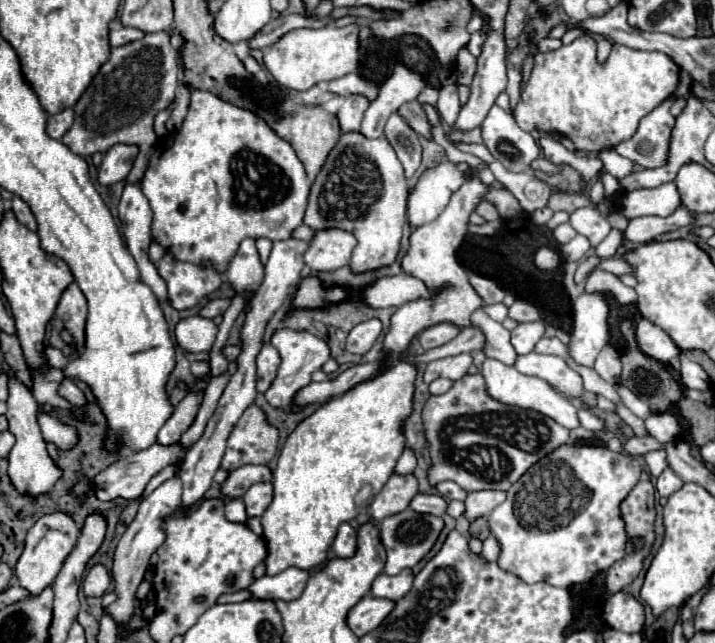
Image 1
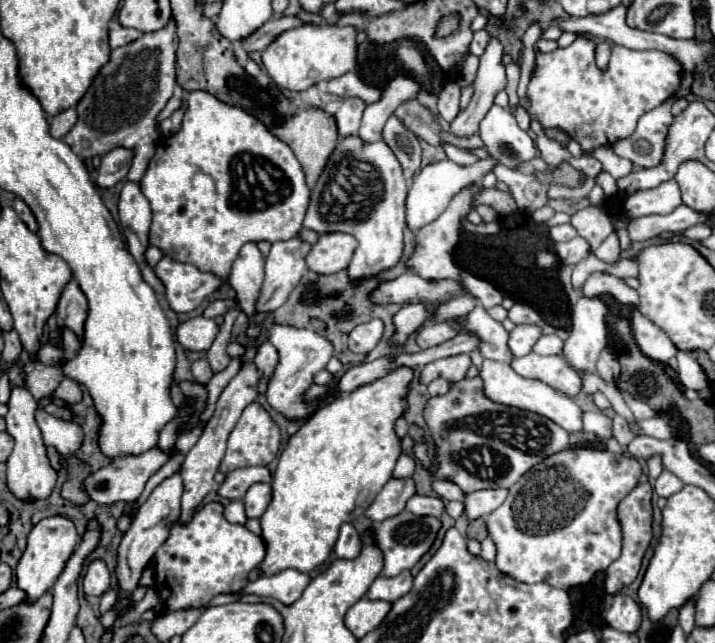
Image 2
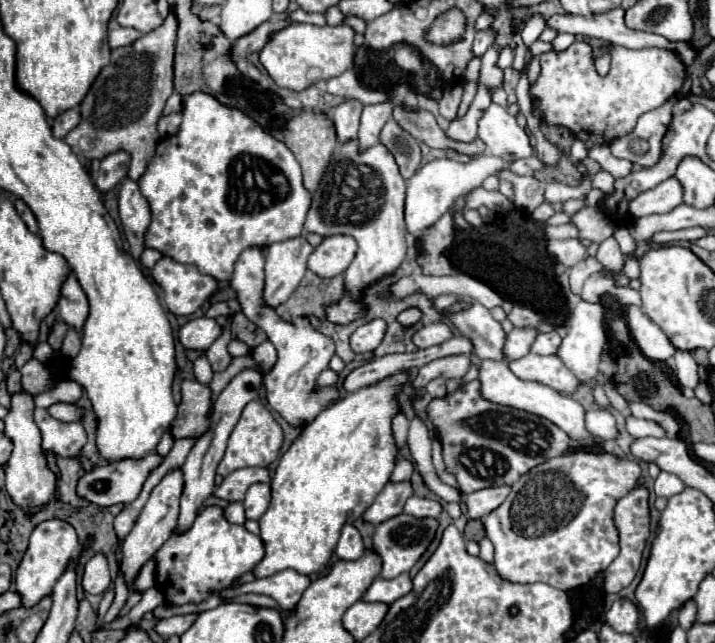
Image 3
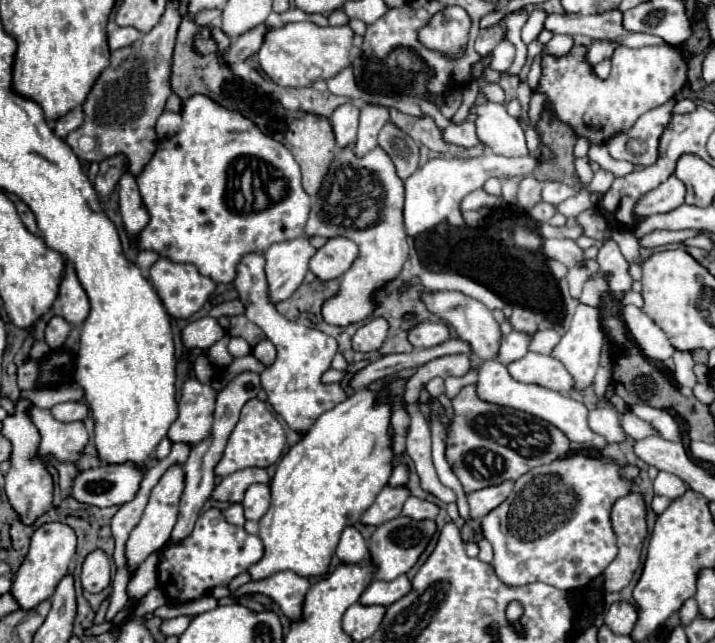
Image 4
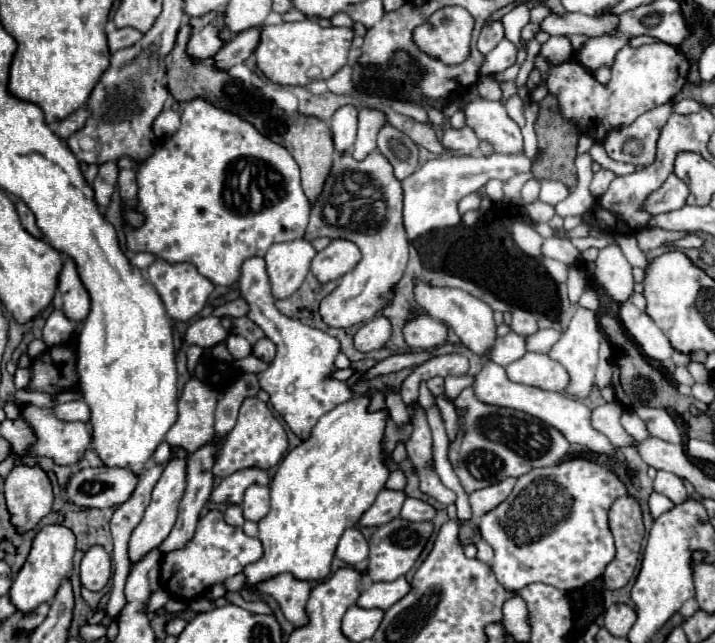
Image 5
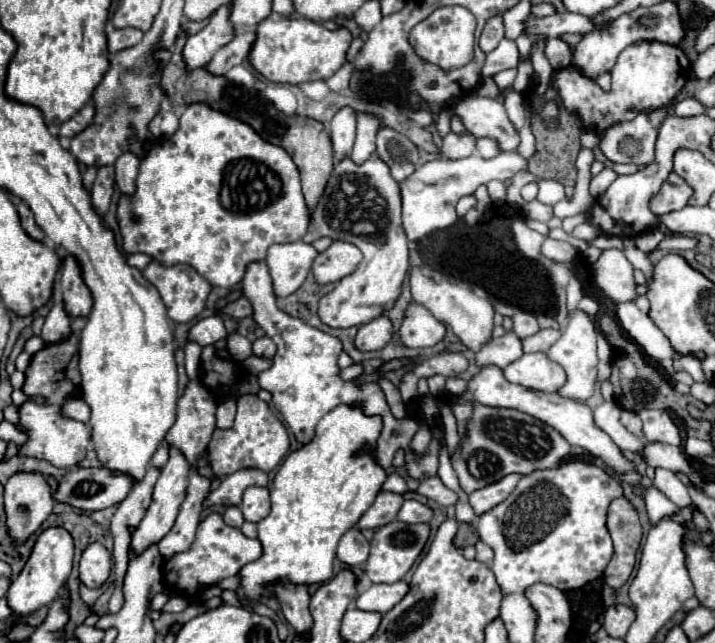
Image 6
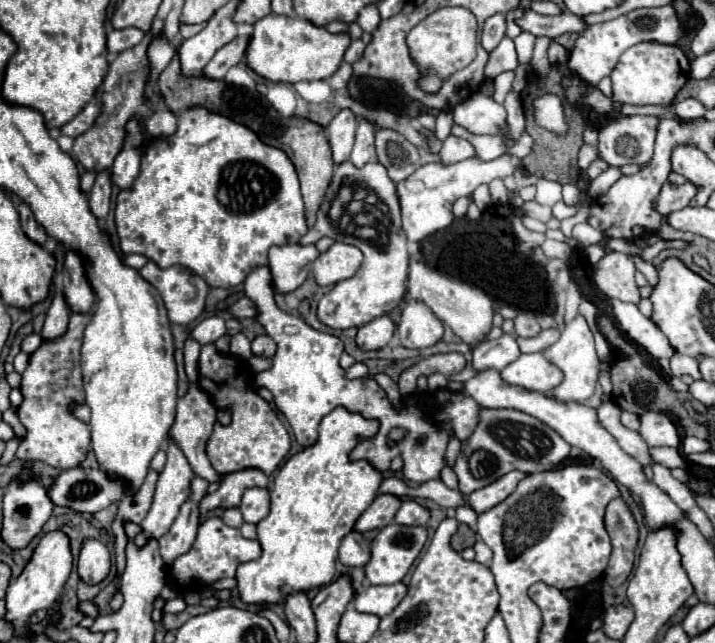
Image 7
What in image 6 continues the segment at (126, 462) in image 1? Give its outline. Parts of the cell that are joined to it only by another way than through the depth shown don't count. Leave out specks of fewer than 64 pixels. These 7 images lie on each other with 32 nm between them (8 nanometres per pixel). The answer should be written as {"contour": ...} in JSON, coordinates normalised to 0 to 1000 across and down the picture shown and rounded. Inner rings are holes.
{"contour":[[[103,728],[87,740],[87,747],[81,750],[81,762],[73,768],[73,774],[78,781],[98,784],[101,790],[109,790],[117,796],[134,796],[171,781],[185,762],[185,756],[187,756],[187,747],[182,747],[182,740],[168,734],[154,734],[151,728]]]}

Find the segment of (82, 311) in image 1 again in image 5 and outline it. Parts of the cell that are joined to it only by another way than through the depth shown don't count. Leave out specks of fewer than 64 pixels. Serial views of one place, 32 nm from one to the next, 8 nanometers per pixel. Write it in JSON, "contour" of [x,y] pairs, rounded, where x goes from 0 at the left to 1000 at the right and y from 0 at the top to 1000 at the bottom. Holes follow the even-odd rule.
{"contour":[[[92,404],[84,423],[81,448],[87,454],[87,482],[101,501],[115,501],[126,485],[126,460],[117,448],[103,404]]]}

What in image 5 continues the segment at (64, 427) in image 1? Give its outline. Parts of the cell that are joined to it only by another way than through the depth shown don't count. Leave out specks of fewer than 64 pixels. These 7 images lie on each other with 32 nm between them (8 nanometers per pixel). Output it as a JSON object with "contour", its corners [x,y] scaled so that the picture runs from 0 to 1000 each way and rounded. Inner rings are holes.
{"contour":[[[34,628],[28,644],[31,644],[31,653],[39,663],[45,663],[45,672],[50,678],[50,684],[45,687],[45,694],[39,700],[42,709],[73,712],[76,722],[81,722],[81,725],[103,725],[109,715],[117,712],[117,703],[126,694],[126,672],[117,656],[81,653],[76,644],[76,635],[53,635],[48,628]]]}

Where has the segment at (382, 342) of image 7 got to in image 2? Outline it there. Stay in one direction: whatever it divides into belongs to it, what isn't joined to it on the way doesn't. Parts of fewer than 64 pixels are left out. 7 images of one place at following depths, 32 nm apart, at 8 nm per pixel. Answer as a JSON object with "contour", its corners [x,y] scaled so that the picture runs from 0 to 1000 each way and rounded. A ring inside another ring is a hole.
{"contour":[[[520,498],[520,501],[498,507],[490,516],[490,529],[487,529],[490,544],[498,547],[498,551],[515,551],[531,532],[534,516],[537,516],[534,498]]]}

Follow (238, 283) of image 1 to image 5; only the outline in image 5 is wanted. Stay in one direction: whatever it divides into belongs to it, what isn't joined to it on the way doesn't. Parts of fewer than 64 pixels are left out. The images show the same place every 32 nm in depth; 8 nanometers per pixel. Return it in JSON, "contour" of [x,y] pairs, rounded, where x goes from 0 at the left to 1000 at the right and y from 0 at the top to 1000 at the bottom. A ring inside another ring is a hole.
{"contour":[[[350,401],[338,414],[338,429],[333,435],[338,463],[350,473],[347,495],[358,501],[369,519],[389,538],[386,557],[380,560],[378,572],[361,582],[364,603],[378,613],[378,625],[383,638],[400,653],[406,669],[420,681],[431,684],[439,659],[467,631],[487,625],[498,619],[498,610],[492,610],[487,594],[476,594],[462,588],[470,575],[467,560],[476,547],[476,532],[456,516],[428,507],[420,498],[397,491],[383,476],[383,460],[378,448],[378,432],[372,426],[369,401]]]}

